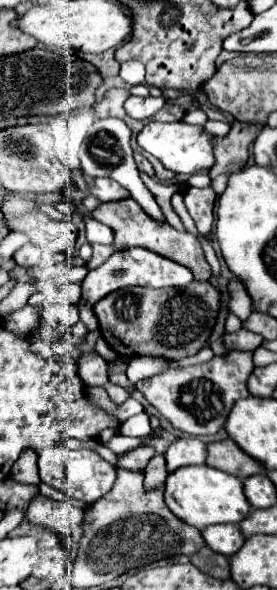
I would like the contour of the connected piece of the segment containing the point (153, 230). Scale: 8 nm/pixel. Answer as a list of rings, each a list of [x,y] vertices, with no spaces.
[[[121,199],[121,201],[111,201],[111,203],[103,203],[97,211],[93,211],[93,217],[105,225],[109,225],[113,231],[115,231],[115,247],[117,249],[127,249],[127,247],[147,247],[179,265],[185,265],[193,271],[199,273],[203,267],[209,271],[209,277],[211,277],[211,267],[203,255],[203,249],[199,245],[199,241],[191,235],[191,233],[179,233],[177,229],[169,227],[169,225],[161,225],[161,223],[155,223],[151,217],[147,217],[143,213],[143,209],[139,207],[139,203],[135,199]]]

